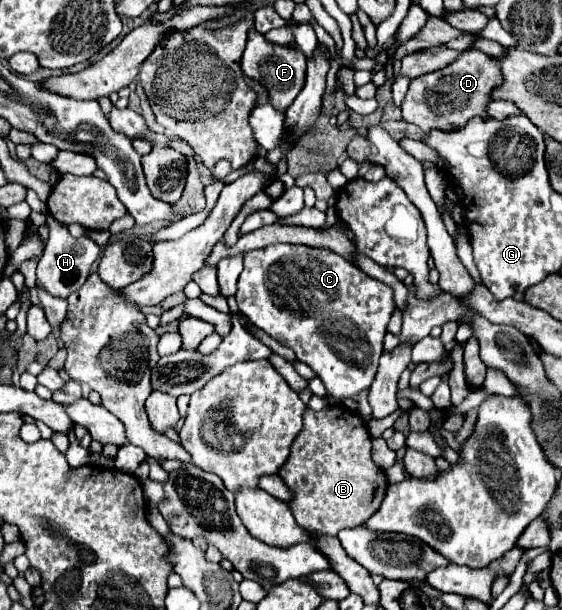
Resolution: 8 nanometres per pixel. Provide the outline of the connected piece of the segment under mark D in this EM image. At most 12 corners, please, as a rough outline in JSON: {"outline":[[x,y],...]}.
{"outline":[[471,48],[411,80],[403,120],[423,132],[487,118],[497,60]]}

